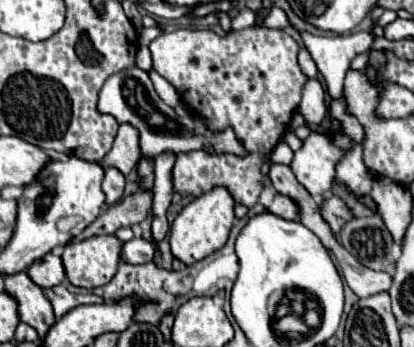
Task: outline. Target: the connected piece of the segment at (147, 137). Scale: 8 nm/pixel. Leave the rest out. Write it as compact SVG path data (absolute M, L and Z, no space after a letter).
M137 66L107 78L103 90L99 92L99 110L103 114L113 114L119 124L131 122L131 126L135 126L141 134L141 152L151 154L151 158L155 158L157 154L167 152L167 150L179 154L179 152L199 150L199 148L209 150L209 152L217 152L217 154L221 154L221 152L233 152L233 154L239 154L239 156L245 154L245 150L237 142L233 130L213 134L195 116L177 118L175 110L171 106L167 106L157 96L157 92L155 92L155 88L149 80L149 74L141 68L137 68Z

